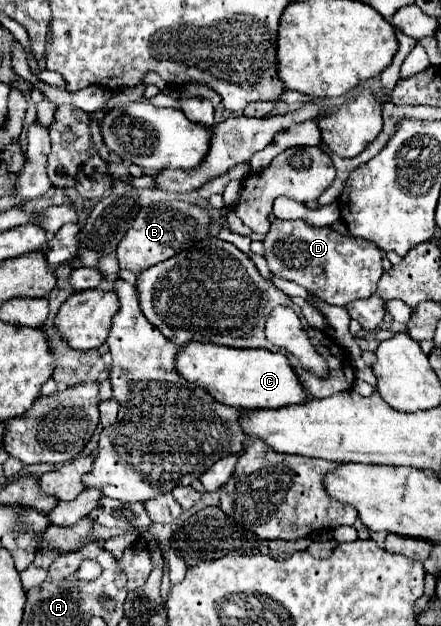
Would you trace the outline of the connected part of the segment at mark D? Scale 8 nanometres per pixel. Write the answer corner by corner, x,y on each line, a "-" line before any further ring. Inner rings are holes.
275,220
263,238
263,256
273,276
297,282
333,306
369,298
383,274
381,252
375,242
339,234
333,228
313,228
301,220

